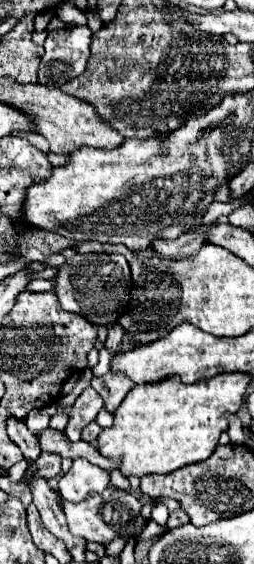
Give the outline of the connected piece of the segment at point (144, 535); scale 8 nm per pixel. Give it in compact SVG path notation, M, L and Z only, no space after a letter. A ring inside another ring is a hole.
M150 520L147 526L143 529L143 532L139 534L139 540L155 539L157 540L162 534L167 531L166 526L161 526L154 520Z

